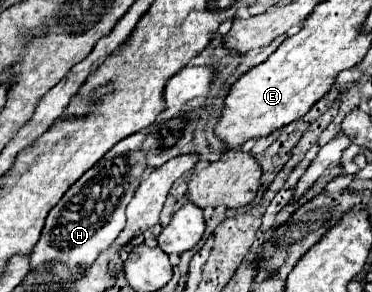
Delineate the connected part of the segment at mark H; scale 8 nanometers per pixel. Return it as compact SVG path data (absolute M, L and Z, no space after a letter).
M134 133L116 143L92 169L88 169L52 207L38 243L32 249L30 267L36 269L46 261L62 261L70 269L88 267L98 253L108 249L126 223L124 209L134 197L136 187L146 173L146 155L140 151L144 133Z

